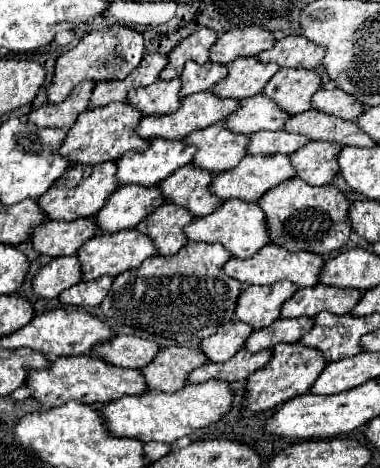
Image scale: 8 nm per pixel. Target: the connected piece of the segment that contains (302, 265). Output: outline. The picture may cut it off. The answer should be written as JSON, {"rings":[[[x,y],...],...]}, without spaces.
{"rings":[[[265,245],[261,251],[257,251],[253,257],[249,259],[231,259],[223,265],[223,271],[233,277],[233,279],[239,279],[241,283],[245,285],[271,285],[271,283],[277,283],[277,281],[291,281],[299,287],[313,287],[319,283],[319,273],[325,265],[325,257],[319,255],[319,253],[311,253],[311,251],[299,251],[299,253],[291,253],[283,247],[277,247],[277,245]]]}

